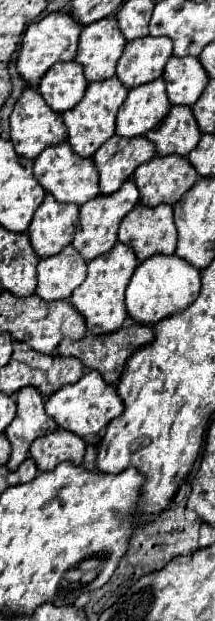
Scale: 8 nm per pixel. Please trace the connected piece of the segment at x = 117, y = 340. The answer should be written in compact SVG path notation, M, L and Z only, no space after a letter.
M132 322L130 326L122 326L118 328L116 332L110 332L110 334L86 334L82 340L72 340L72 338L62 338L62 342L58 344L58 354L60 356L76 356L78 360L82 360L84 366L92 368L92 370L98 370L102 374L102 378L108 382L108 384L116 384L122 370L124 370L124 364L128 360L128 356L140 348L142 344L148 344L154 340L154 332L148 324L138 324L138 322Z

